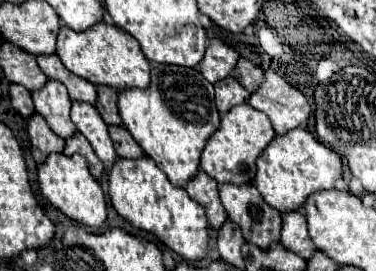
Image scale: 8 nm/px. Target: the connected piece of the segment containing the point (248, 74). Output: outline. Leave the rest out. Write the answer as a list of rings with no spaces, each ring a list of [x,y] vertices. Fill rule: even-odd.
[[[239,59],[235,71],[233,71],[233,77],[249,91],[249,93],[255,93],[263,81],[263,69],[259,69],[257,65],[253,65],[251,61],[247,59]]]

